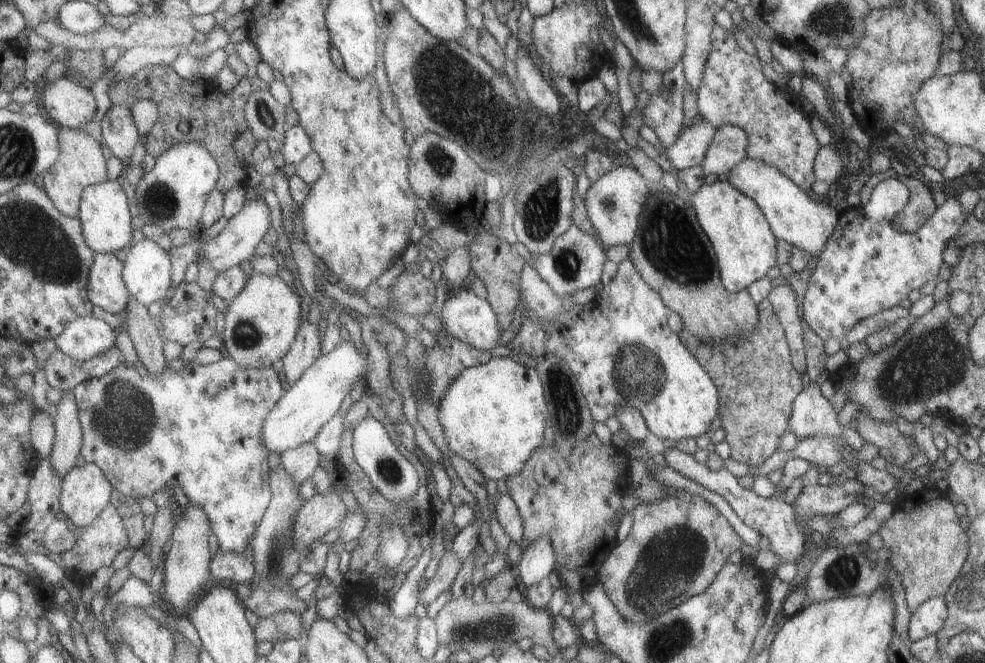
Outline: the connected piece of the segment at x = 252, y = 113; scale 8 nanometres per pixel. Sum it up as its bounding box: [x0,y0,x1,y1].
[246,89,288,142]

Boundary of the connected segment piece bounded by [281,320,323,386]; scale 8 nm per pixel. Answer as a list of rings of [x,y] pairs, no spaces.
[[[308,320],[302,322],[298,337],[282,358],[283,369],[281,375],[289,386],[293,386],[315,364],[323,354],[322,338],[319,338],[318,324]]]

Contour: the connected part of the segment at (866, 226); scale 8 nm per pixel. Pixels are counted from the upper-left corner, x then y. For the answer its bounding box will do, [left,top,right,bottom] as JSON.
[799,178,966,340]

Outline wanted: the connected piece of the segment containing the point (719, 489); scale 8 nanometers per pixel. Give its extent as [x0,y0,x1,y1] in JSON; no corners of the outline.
[664,446,807,563]

